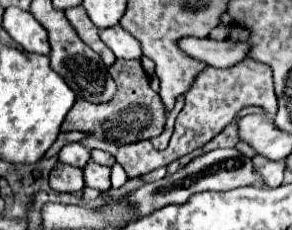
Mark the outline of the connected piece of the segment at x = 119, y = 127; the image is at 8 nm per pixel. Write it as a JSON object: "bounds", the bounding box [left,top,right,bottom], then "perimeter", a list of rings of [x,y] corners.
{"bounds":[61,60,165,144],"perimeter":[[[117,60],[109,74],[115,78],[117,94],[107,104],[91,104],[83,98],[77,98],[69,114],[61,124],[61,132],[79,130],[85,132],[89,138],[115,142],[115,144],[133,144],[141,140],[151,140],[161,134],[165,126],[165,106],[161,96],[151,90],[149,78],[145,78],[145,70],[139,60]]]}

